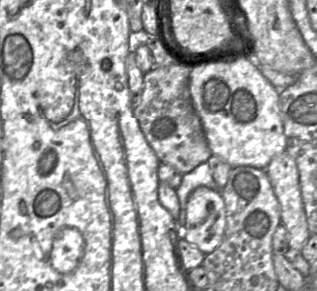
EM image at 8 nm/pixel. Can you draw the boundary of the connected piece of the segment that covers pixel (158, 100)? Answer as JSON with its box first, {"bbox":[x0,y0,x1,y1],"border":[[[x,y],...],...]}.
{"bbox":[133,63,212,174],"border":[[[177,63],[169,66],[154,66],[144,74],[142,99],[133,108],[134,116],[158,159],[162,163],[171,165],[182,174],[189,173],[201,163],[207,162],[212,155],[200,118],[192,103],[189,89],[190,71],[190,68]]]}

